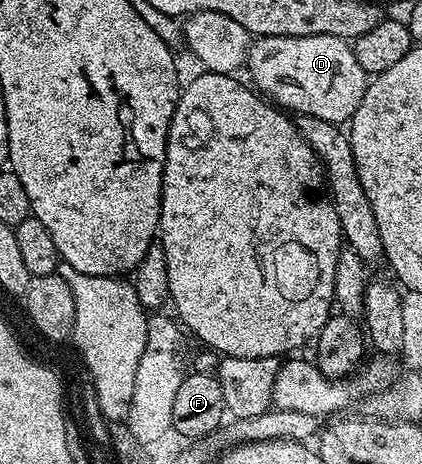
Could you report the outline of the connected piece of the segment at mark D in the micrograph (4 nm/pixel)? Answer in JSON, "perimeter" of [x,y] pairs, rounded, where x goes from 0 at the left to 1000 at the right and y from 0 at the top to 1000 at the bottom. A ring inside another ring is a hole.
{"perimeter":[[[787,75],[609,82],[583,121],[581,147],[592,149],[600,190],[652,228],[806,272],[818,272],[844,231],[853,231],[872,181],[872,162],[844,129],[836,95],[818,80]]]}

